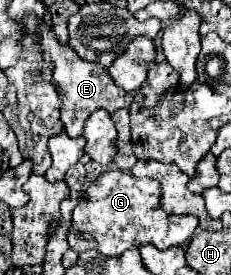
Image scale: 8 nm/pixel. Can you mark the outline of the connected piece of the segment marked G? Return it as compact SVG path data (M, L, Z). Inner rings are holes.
M107 171L93 181L77 207L73 209L73 225L69 231L69 245L73 251L83 253L89 249L101 255L123 255L131 247L151 243L159 249L183 245L197 229L195 215L169 215L159 203L159 183L153 179L135 179L125 171Z

